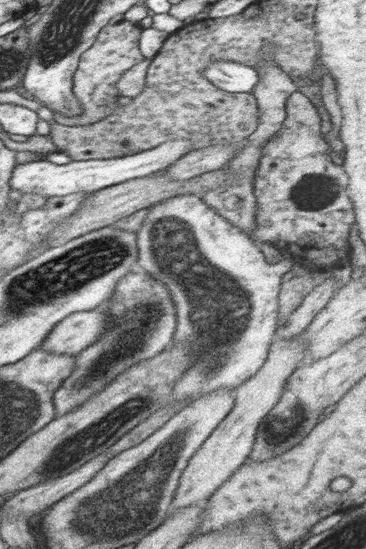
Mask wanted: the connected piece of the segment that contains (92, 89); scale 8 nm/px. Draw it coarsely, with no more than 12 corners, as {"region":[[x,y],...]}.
{"region":[[138,23],[101,28],[82,53],[73,93],[86,118],[118,106],[115,87],[144,60]]}

